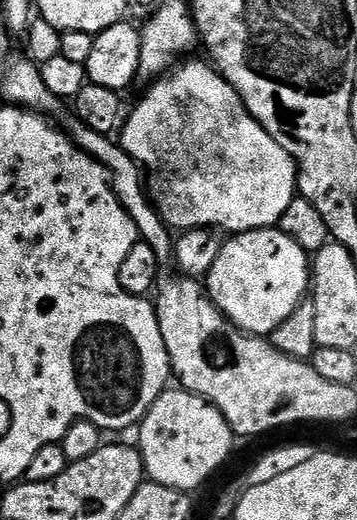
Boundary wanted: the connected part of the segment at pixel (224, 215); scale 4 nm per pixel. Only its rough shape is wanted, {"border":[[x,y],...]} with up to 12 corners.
{"border":[[206,60],[126,114],[172,231],[278,226],[294,159]]}

